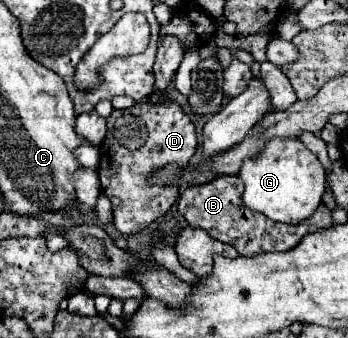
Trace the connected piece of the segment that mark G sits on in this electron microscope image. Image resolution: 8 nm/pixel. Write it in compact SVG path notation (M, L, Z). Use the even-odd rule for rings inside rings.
M274 138L256 158L244 162L240 178L246 186L242 196L246 208L284 224L308 220L322 202L327 187L323 165L300 140Z

